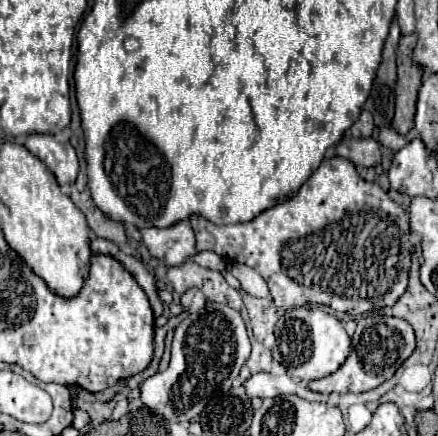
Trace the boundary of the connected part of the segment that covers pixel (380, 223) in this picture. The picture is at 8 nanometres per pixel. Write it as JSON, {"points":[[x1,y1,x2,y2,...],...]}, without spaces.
{"points":[[332,156,332,158,324,158,322,164,318,166,318,170,302,184,302,188,298,190,296,196,292,196,290,200,282,202,282,204,276,204,268,210,264,210,262,214,258,214,254,220,250,222,240,222,240,224,232,224,232,226,226,226,226,224,214,224,210,220,206,220,204,216,200,214,194,214,190,216,190,224,194,228,194,234,196,234,196,248,202,252,202,250,212,250,216,252,224,262,238,262,238,264,246,264,250,268,254,268,268,284,270,288,270,294,274,298,274,304,278,308,284,308,284,310,290,310,290,308,298,308,298,306,304,306,304,304,324,304,324,306,330,306,332,310,336,312,346,312,346,314,362,314,362,312,368,312,372,308,384,308,384,306,392,306,400,296,402,292,406,290,406,284,408,284,408,268,410,268,410,258,412,258,412,240,410,240,410,228,408,228,408,216,404,212,402,206,398,206,394,200,388,198,388,194,378,186,378,184,372,184,372,182,366,182,360,178,358,170,354,164,350,164,350,160,342,160,340,156]]}

